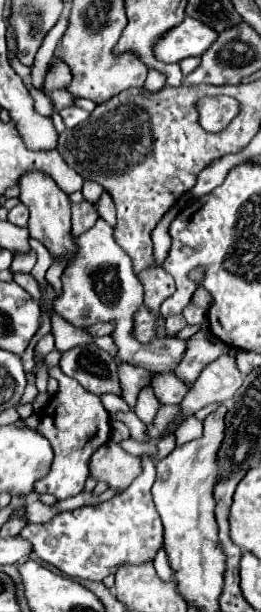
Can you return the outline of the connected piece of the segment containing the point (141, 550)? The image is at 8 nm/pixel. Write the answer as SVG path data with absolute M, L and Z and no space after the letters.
M140 455L140 463L144 471L122 495L98 505L58 513L46 523L28 523L20 535L34 545L38 559L58 567L68 577L90 581L102 581L104 577L114 575L124 563L142 563L154 559L158 547L162 545L164 533L150 495L150 487L156 479L156 467L148 455Z

